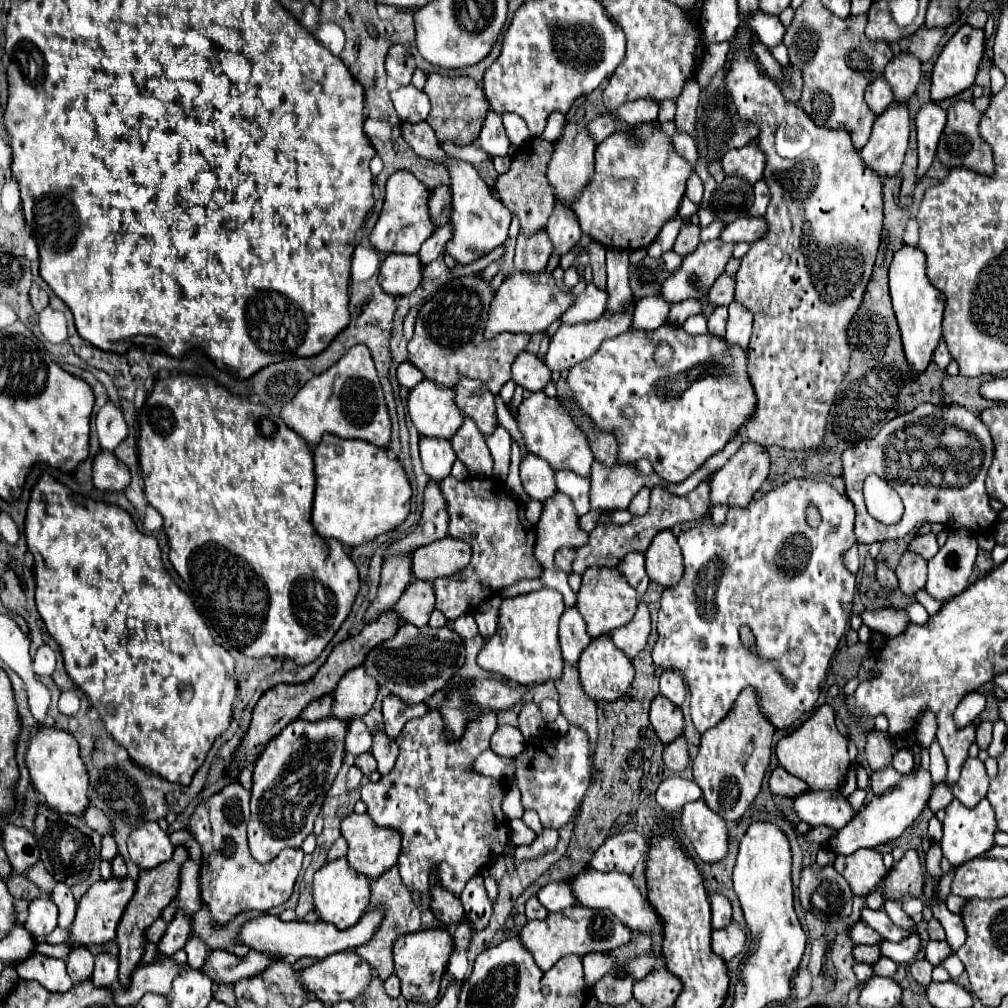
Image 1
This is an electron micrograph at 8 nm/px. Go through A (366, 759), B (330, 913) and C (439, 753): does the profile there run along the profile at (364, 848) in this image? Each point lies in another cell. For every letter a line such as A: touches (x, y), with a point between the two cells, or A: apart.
A: apart
B: touches (356, 870)
C: touches (389, 828)

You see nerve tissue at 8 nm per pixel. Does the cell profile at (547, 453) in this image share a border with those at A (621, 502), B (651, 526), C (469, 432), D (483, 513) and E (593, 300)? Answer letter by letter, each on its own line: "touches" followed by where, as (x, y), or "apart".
A: touches (591, 467)
B: apart
C: apart
D: apart
E: apart

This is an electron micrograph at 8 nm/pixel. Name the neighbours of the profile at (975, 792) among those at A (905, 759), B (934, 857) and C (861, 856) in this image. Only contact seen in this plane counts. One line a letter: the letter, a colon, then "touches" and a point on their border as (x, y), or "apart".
A: apart
B: apart
C: apart

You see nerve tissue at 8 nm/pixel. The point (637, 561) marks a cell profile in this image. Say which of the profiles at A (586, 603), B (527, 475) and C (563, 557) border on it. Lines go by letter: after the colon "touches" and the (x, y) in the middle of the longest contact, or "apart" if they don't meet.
A: touches (628, 582)
B: apart
C: apart

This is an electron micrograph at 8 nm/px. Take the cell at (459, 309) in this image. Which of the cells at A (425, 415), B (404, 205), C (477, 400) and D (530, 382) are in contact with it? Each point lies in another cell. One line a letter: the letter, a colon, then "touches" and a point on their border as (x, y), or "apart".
A: touches (439, 384)
B: apart
C: touches (479, 380)
D: touches (513, 361)

